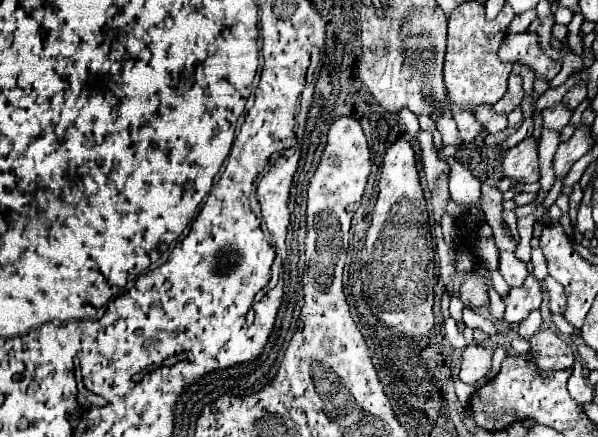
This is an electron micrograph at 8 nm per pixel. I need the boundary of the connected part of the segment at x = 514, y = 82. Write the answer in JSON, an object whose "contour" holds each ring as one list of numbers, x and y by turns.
{"contour":[[510,74,510,78,508,78,508,90,506,90,506,94,492,106,492,110,498,112,498,114,508,114,508,112,512,112,512,110,522,102,522,98,524,98,522,78]]}

